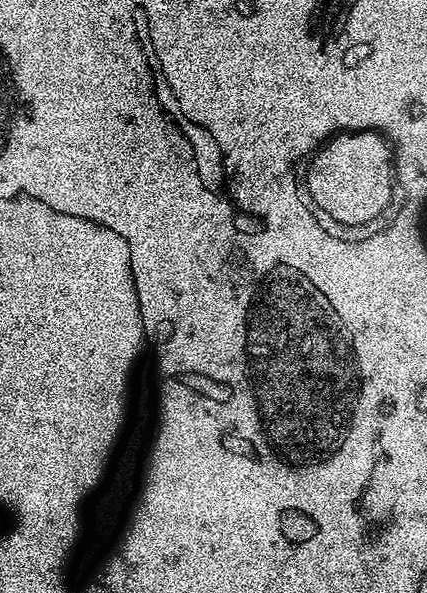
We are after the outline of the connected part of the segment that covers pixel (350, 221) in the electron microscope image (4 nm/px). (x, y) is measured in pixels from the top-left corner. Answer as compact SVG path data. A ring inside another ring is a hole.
M339 131L331 134L330 138L314 152L312 158L309 160L308 166L304 171L304 199L309 203L311 211L317 211L321 213L331 224L337 225L339 223L342 227L362 227L365 223L370 223L373 219L378 219L386 210L389 212L390 198L395 198L396 195L396 180L394 178L394 152L384 136L379 135L377 131Z

